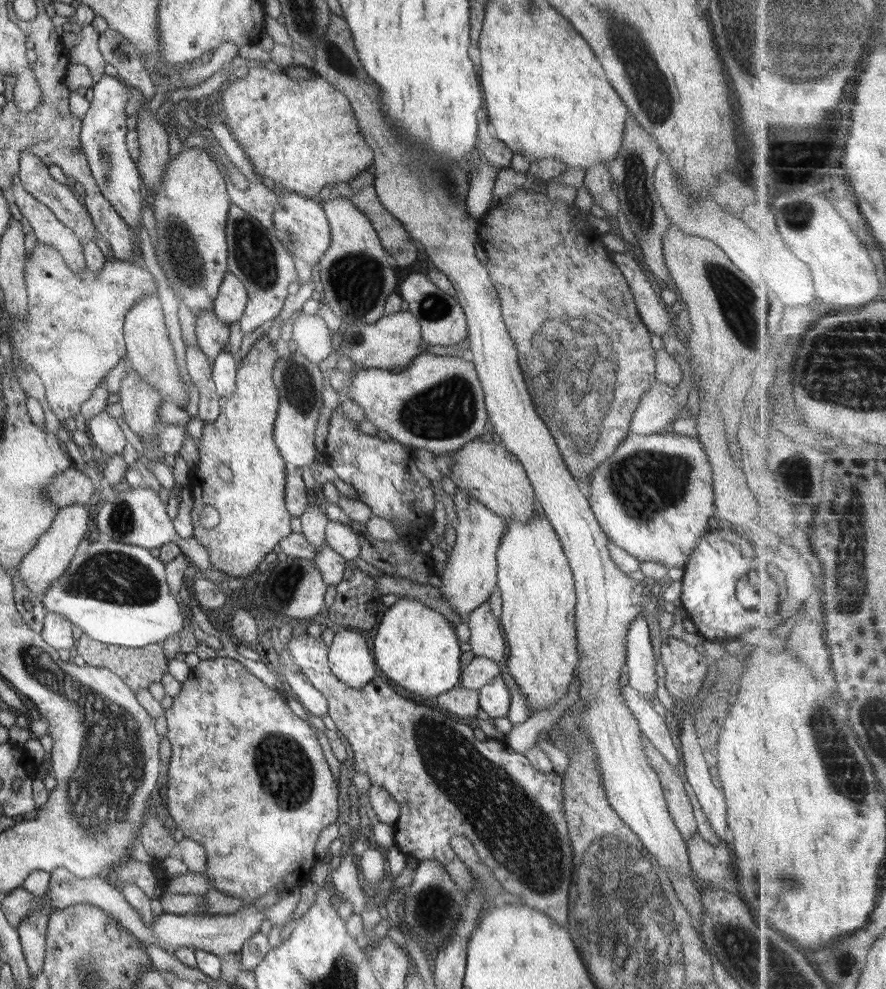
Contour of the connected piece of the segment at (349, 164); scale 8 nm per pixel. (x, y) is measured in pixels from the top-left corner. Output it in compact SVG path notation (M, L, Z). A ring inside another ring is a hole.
M289 66L284 69L279 67L278 72L271 73L263 67L250 67L245 78L231 78L230 81L224 85L223 92L218 93L218 95L219 100L217 109L225 117L225 125L228 127L232 137L243 149L243 152L246 154L253 171L259 177L265 176L265 178L272 180L277 185L278 189L283 193L287 193L288 195L300 195L311 199L313 196L318 195L319 191L325 185L345 182L372 164L374 157L373 151L368 147L368 144L364 141L364 138L360 133L358 122L356 121L354 112L352 111L347 98L345 98L339 90L336 90L333 86L330 86L326 81L321 79L312 68L305 68L303 66Z

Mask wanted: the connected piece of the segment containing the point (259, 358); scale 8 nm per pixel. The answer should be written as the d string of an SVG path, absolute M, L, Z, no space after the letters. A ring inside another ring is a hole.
M266 334L260 335L251 347L248 349L247 353L244 356L243 361L237 364L236 367L236 381L235 381L235 390L231 396L221 397L220 404L220 415L211 422L204 424L203 433L201 434L201 440L199 441L198 449L199 449L199 463L197 467L192 470L191 479L189 481L192 495L192 506L191 506L191 522L193 525L192 536L196 538L202 545L203 548L208 552L210 567L221 573L225 574L227 578L245 578L249 576L251 573L257 570L257 566L259 562L264 559L265 554L272 551L272 548L275 548L275 544L279 542L284 536L287 536L290 532L289 529L289 513L287 513L285 503L285 466L286 464L283 461L283 458L280 456L280 453L275 446L275 442L273 442L273 423L275 423L276 412L278 411L279 404L279 395L275 385L272 381L272 370L275 364L275 361L278 359L277 353L275 353L275 345L272 345L272 342L269 341L269 338ZM219 465L225 465L229 471L231 471L231 475L233 478L230 481L222 481L219 479L219 476L214 474L214 471L219 469ZM206 505L211 505L211 508L214 508L217 511L219 516L219 522L216 526L205 529L201 527L199 523L198 514L203 510Z

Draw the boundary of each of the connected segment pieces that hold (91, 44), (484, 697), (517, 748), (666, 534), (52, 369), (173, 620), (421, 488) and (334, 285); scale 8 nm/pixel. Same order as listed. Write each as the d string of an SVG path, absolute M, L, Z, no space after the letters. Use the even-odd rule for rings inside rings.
M91 24L81 26L78 34L78 44L68 51L69 64L82 64L87 67L91 75L91 87L97 84L104 75L103 65L105 61L98 51L98 32L93 30Z
M500 675L490 678L487 684L478 688L479 708L487 714L488 718L503 718L509 710L509 693L503 677Z
M571 678L567 686L565 698L557 700L553 706L541 709L533 714L525 722L511 727L511 730L504 734L503 742L515 752L523 754L528 748L535 745L544 732L555 724L564 714L570 705L577 704L580 700L578 695L581 682L579 678Z
M668 430L664 434L654 433L649 436L637 436L628 433L611 456L607 457L607 459L599 464L599 467L592 472L592 479L588 485L590 487L587 503L598 522L598 525L601 527L601 530L606 534L606 538L611 540L611 542L614 542L621 550L625 550L628 556L633 556L633 558L636 558L639 562L654 561L666 568L683 569L687 563L688 556L694 549L695 543L699 540L699 537L708 530L707 520L709 520L710 516L715 514L713 506L713 488L711 488L712 468L709 466L704 449L696 438L678 435L677 433L672 433ZM667 508L675 510L675 528L673 528L671 524L667 524L667 518L665 518Z
M36 242L36 246L33 247L31 253L26 256L24 264L24 286L26 288L28 298L28 309L27 317L11 319L11 329L9 329L7 342L11 344L12 354L28 364L31 370L35 371L37 376L41 379L42 385L44 386L44 398L47 401L50 411L60 420L61 425L67 418L73 418L75 414L80 412L80 406L85 402L94 391L97 383L113 368L120 360L125 358L126 350L124 347L124 336L123 336L123 323L127 311L136 303L136 300L141 300L146 294L156 294L157 283L153 278L153 275L145 268L134 264L133 262L120 261L119 259L110 258L103 265L103 268L99 272L91 272L88 268L84 268L81 272L71 272L66 264L63 262L61 255L53 250L46 244Z
M101 538L89 548L77 550L65 572L47 585L40 599L46 612L65 617L91 640L113 647L141 648L165 640L174 632L180 632L183 626L179 606L165 581L164 564L147 549Z
M339 399L338 405L332 410L329 418L329 426L327 428L327 438L325 440L323 456L323 464L331 467L333 472L355 490L358 500L371 510L372 515L384 518L390 521L391 518L399 518L405 520L409 524L415 524L417 520L421 522L423 528L427 528L427 524L433 524L434 499L430 487L431 481L428 476L423 476L416 466L416 458L414 456L415 449L413 447L403 447L401 444L395 443L393 440L383 441L379 438L362 434L357 429L356 421L353 421L347 414L340 411Z
M337 197L321 202L331 235L330 247L320 256L319 284L324 303L344 324L371 324L384 315L387 297L396 291L397 278L393 268L387 263L385 249L367 217L345 197Z

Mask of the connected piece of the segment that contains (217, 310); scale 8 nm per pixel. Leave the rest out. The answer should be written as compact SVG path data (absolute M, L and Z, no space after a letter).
M226 271L214 298L212 311L221 322L230 325L240 319L246 300L246 292L240 280Z

